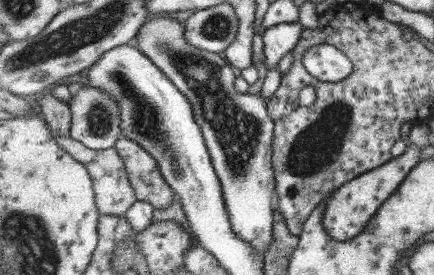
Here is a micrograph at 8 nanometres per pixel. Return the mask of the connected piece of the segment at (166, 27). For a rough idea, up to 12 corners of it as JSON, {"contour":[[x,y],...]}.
{"contour":[[157,17],[133,43],[195,108],[233,229],[275,239],[269,100]]}

